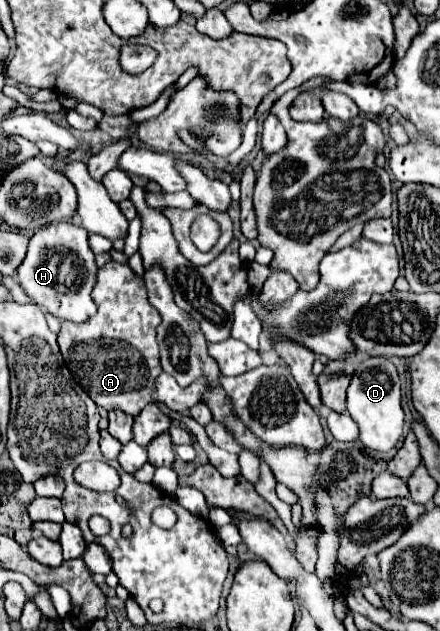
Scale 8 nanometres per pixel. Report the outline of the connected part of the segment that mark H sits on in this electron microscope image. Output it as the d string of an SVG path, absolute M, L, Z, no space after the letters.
M71 222L47 224L39 228L31 242L25 260L17 268L19 284L25 294L39 306L45 308L47 314L81 324L95 316L95 302L91 290L97 282L97 264L95 254L87 242L87 230L75 226Z

